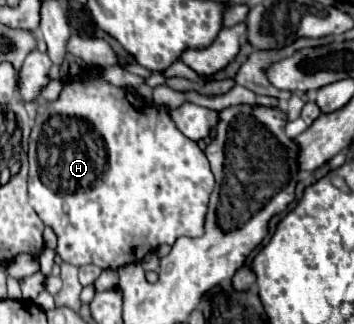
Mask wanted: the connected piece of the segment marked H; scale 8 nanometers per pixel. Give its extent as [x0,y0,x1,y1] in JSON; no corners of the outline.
[29,71,215,269]

